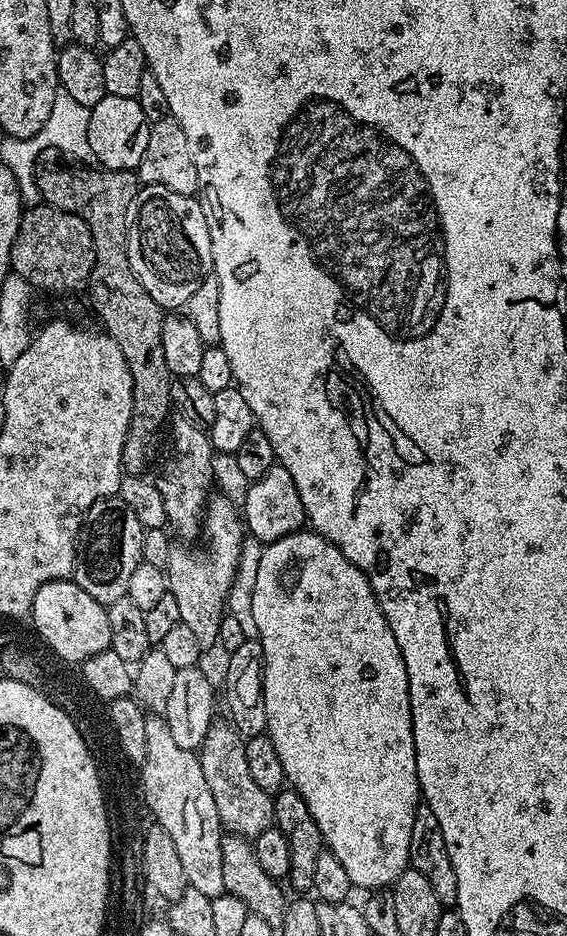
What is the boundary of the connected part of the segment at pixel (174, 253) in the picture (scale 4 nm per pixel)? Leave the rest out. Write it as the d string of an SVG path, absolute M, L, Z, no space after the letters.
M143 185L130 202L130 210L126 214L128 223L128 257L130 266L146 286L146 294L158 302L165 310L183 309L186 298L202 286L207 276L213 275L212 270L212 235L208 229L210 217L204 210L204 205L196 196L174 194L174 190L166 190L166 186Z

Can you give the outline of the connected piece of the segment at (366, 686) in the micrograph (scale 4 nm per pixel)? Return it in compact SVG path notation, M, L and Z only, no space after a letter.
M301 530L291 532L286 538L278 538L273 544L263 545L257 578L254 581L253 612L254 632L264 655L264 705L268 723L266 734L274 742L274 750L278 750L278 762L282 762L285 781L296 789L296 793L306 802L306 806L310 806L310 814L314 814L314 822L318 822L318 830L322 830L325 849L332 852L334 858L338 858L338 862L342 862L353 889L387 889L409 867L410 829L414 826L414 814L418 805L422 803L422 797L416 769L406 662L402 658L402 650L398 650L394 630L390 630L378 606L376 592L370 586L368 576L362 574L358 566L350 563L344 557L344 552L338 550L335 544L322 538L317 532Z

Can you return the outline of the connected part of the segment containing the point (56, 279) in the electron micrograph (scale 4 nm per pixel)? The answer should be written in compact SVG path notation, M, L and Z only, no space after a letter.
M39 203L25 207L20 213L18 234L14 238L14 246L10 250L11 271L22 274L26 282L37 293L40 292L76 292L87 285L90 270L94 266L94 242L90 238L90 230L82 218L70 214L66 210L58 210L51 204Z

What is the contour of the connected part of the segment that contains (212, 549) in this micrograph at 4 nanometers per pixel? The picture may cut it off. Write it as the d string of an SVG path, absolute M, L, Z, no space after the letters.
M221 494L213 495L211 499L208 500L207 508L205 508L204 510L203 523L202 523L202 536L203 539L206 538L208 539L208 541L205 542L204 548L200 550L196 548L190 548L194 546L182 546L186 548L180 548L180 546L174 546L170 550L170 562L168 563L168 567L166 569L166 575L168 578L168 592L170 594L174 594L174 598L178 605L178 614L180 615L180 623L187 626L188 629L190 629L190 631L193 632L194 638L198 638L198 642L200 643L201 649L208 650L208 647L210 647L211 644L215 645L218 641L218 626L222 622L222 618L224 617L224 615L226 615L226 605L228 603L228 591L231 588L232 579L234 579L235 577L235 570L236 567L238 566L240 547L243 544L244 539L246 537L246 528L245 525L242 523L241 517L238 515L237 505L233 504L231 501L229 501L226 497L224 497Z

